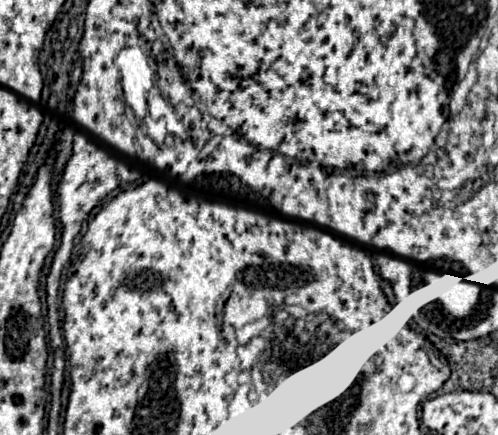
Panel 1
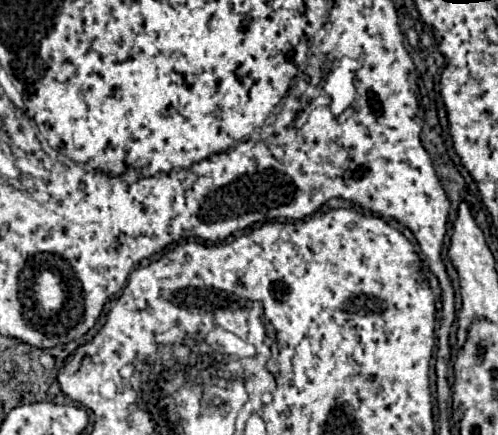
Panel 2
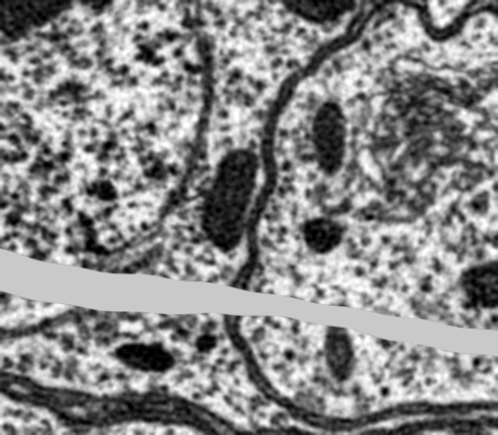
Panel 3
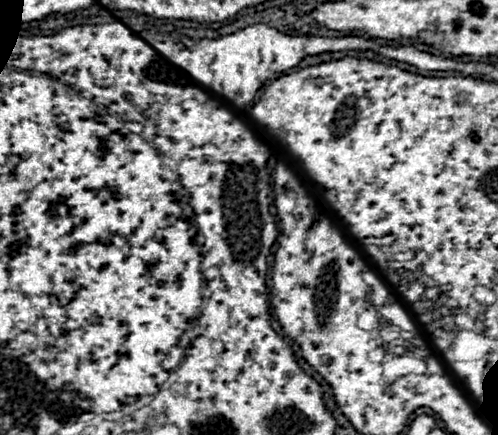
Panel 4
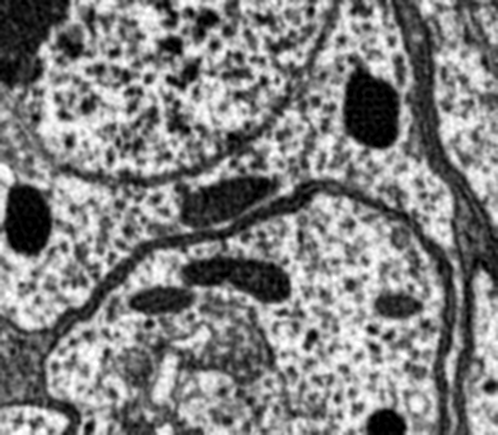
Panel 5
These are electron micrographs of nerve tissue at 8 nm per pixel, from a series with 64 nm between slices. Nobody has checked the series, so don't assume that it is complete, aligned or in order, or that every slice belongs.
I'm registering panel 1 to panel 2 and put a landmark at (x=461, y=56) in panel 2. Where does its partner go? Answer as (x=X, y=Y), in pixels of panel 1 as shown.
(x=23, y=50)

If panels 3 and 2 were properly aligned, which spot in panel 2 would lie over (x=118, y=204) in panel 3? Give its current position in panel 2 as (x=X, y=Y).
(x=246, y=84)

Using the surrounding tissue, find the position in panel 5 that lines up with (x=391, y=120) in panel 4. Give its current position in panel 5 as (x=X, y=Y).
(x=388, y=347)

